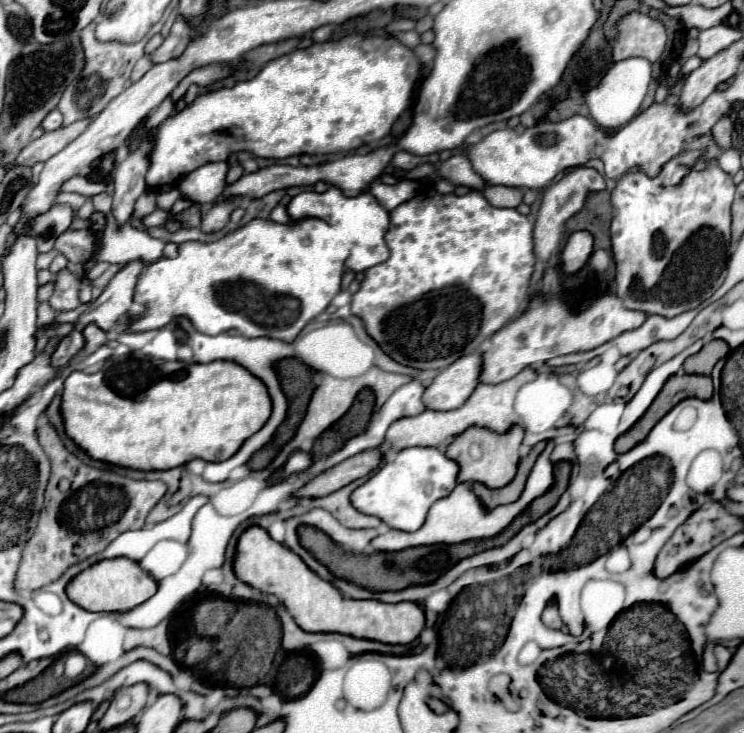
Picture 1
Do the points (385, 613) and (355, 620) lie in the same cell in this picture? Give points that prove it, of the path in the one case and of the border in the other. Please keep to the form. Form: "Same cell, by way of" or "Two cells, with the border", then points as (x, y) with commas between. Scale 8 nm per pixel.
Same cell, by way of (370, 618)

